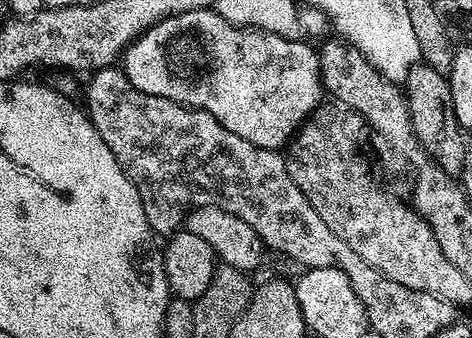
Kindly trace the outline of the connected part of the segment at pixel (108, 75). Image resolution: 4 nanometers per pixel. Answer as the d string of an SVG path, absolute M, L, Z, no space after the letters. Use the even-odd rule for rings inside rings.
M119 66L95 70L91 77L86 93L86 112L92 125L104 134L112 151L116 145L152 145L152 129L156 129L156 125L164 129L164 137L176 137L185 127L185 122L211 120L209 113L203 109L185 108L170 99L135 88Z

